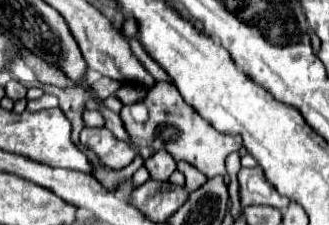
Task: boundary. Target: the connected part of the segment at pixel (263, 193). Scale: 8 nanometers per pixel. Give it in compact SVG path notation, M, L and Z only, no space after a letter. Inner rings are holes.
M259 167L239 171L239 197L243 207L271 205L277 209L285 209L289 205L289 199L279 195L277 189L265 181L263 171Z

